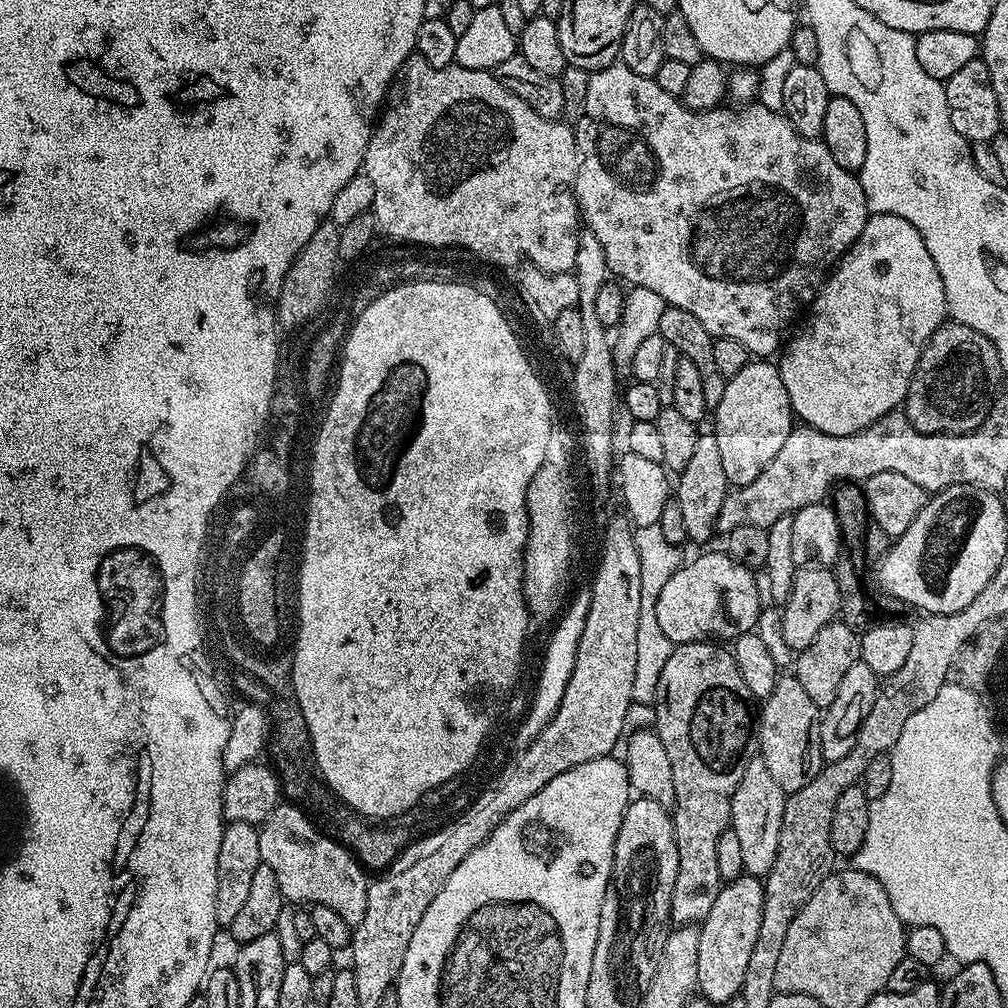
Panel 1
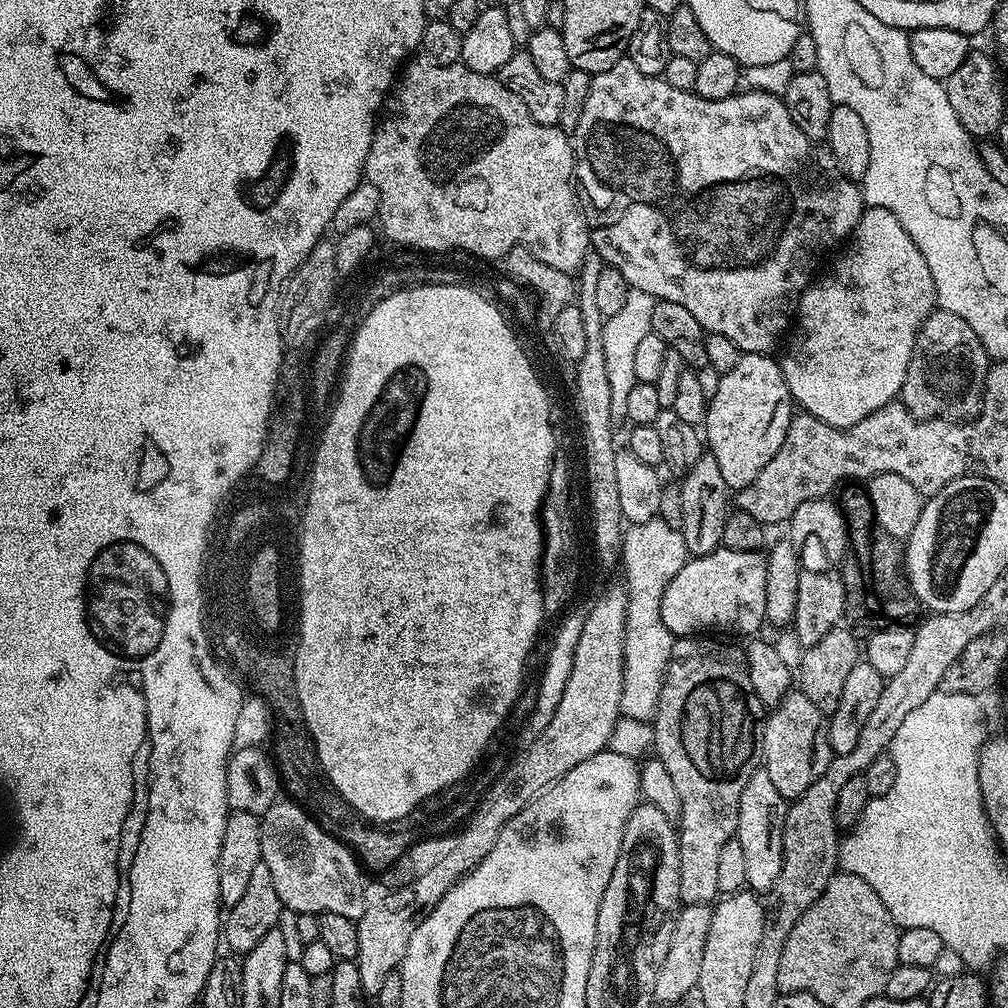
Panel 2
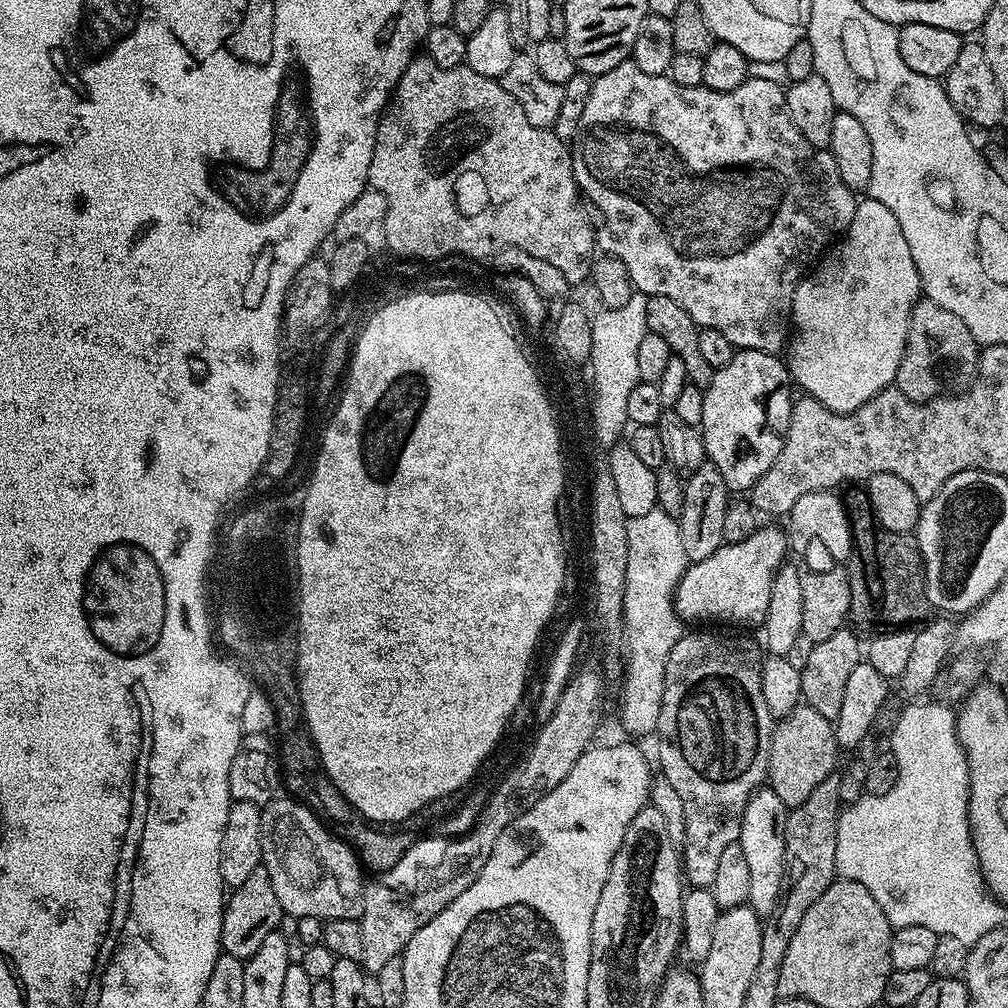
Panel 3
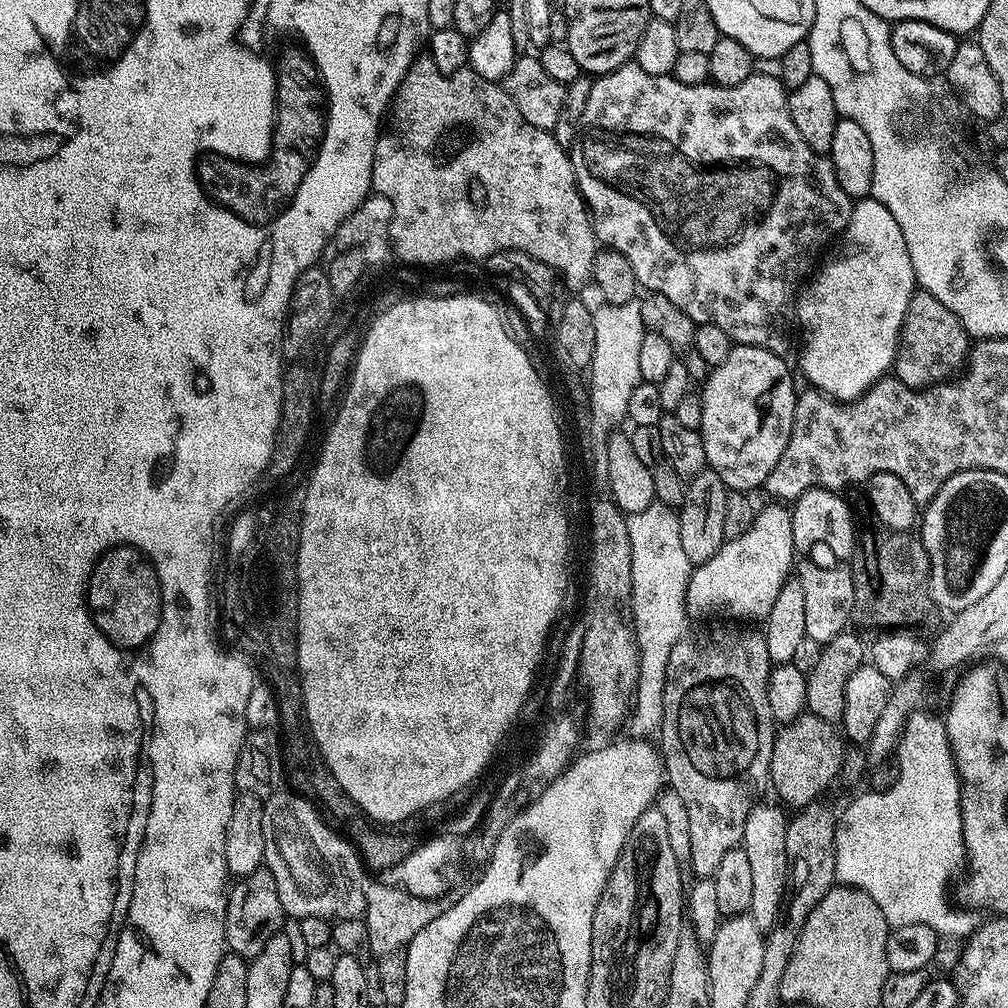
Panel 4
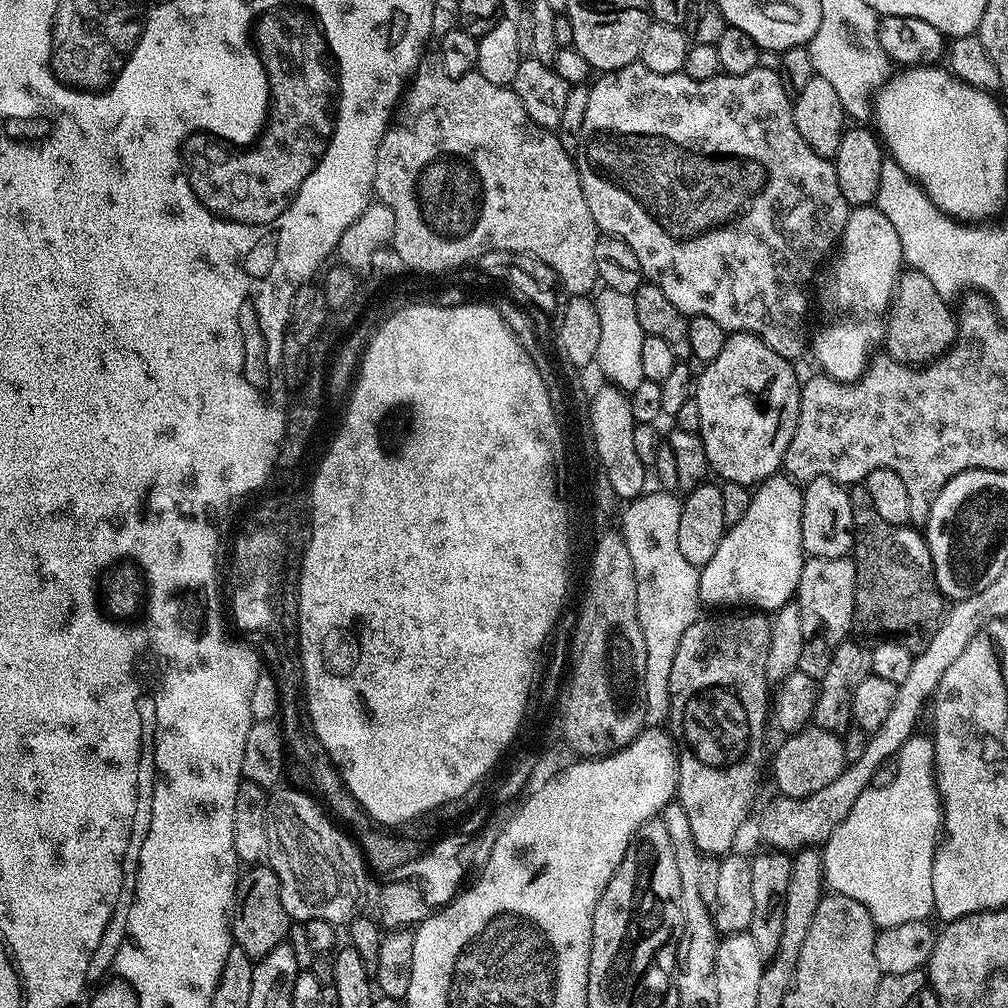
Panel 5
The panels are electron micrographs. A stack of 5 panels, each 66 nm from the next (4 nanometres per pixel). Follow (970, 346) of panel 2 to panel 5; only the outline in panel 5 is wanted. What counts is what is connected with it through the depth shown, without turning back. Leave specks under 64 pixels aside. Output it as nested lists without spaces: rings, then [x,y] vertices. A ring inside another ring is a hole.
[[[905,271],[897,285],[896,295],[886,320],[887,355],[900,364],[927,366],[944,355],[956,342],[958,316],[949,301],[921,272]]]

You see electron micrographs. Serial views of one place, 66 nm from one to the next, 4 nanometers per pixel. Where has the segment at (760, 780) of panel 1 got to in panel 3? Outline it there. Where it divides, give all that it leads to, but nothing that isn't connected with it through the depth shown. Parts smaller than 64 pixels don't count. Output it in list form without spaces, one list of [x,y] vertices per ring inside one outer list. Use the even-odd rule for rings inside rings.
[[[761,786],[753,792],[742,814],[739,844],[742,854],[750,866],[750,894],[747,907],[753,908],[757,916],[766,918],[780,901],[780,893],[785,886],[784,855],[786,854],[786,822],[790,809],[784,805],[782,798],[774,794],[770,786]]]

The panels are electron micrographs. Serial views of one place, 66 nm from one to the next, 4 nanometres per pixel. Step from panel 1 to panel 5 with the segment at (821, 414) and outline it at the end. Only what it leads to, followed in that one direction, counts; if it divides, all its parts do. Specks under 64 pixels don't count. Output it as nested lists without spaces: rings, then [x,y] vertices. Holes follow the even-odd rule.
[[[853,207],[831,260],[824,280],[824,301],[820,304],[825,324],[817,330],[816,341],[813,344],[811,341],[810,352],[816,355],[823,375],[841,382],[855,382],[870,363],[872,347],[886,336],[886,317],[905,267],[898,230],[879,208]]]

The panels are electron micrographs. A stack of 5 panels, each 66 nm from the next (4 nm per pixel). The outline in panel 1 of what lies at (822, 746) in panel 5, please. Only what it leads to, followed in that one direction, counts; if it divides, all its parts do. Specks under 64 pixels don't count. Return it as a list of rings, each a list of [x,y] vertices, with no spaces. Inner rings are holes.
[[[784,674],[777,679],[774,690],[762,701],[758,712],[758,752],[766,762],[766,770],[778,782],[785,794],[802,790],[822,767],[820,759],[820,726],[821,709],[810,702],[802,682],[795,674]],[[788,675],[788,676],[784,676]],[[760,740],[760,748],[759,748]]]

